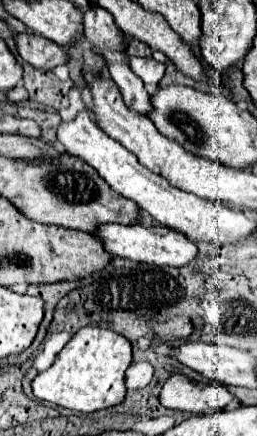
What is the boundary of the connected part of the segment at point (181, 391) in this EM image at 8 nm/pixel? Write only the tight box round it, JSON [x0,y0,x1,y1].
[160,375,232,413]

